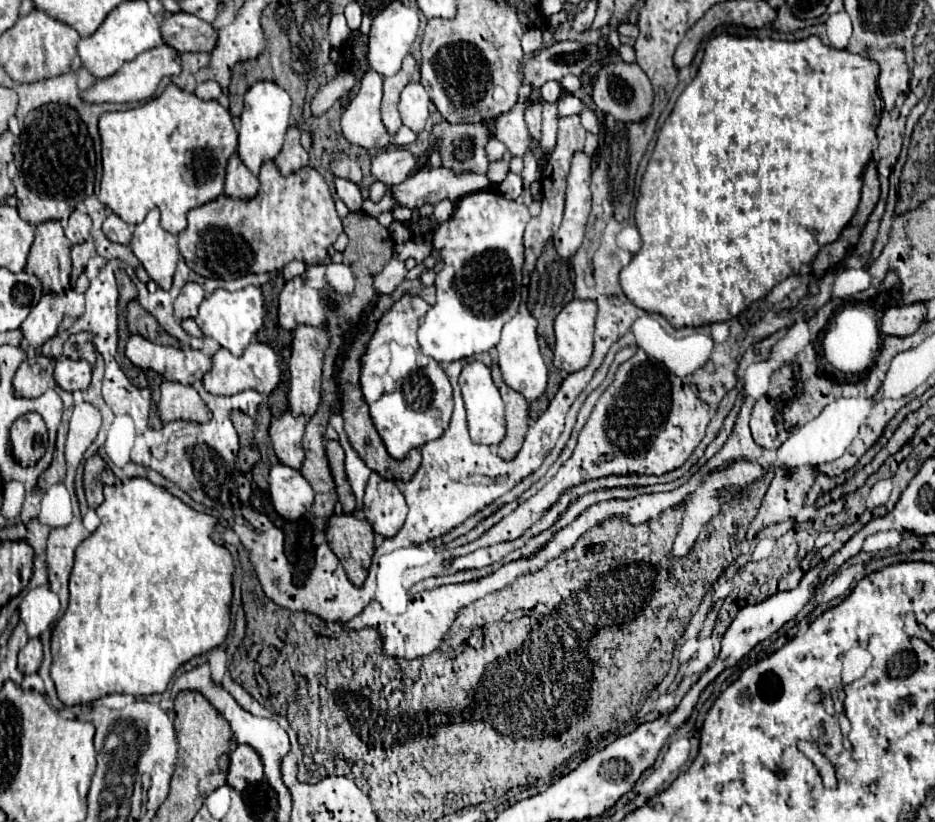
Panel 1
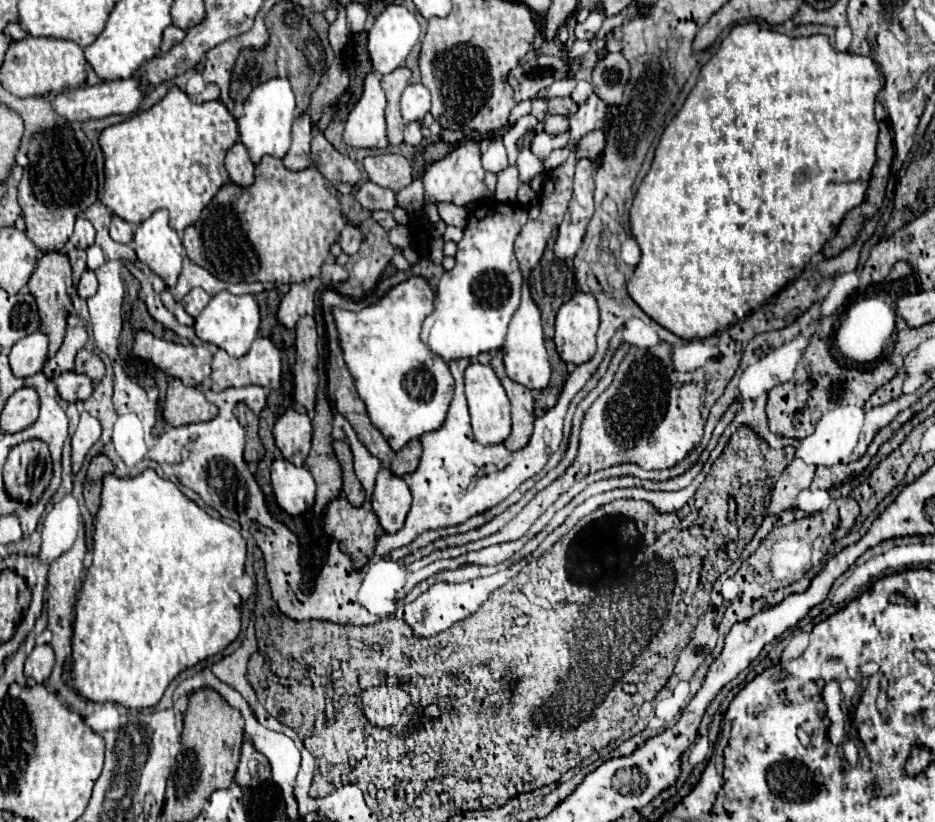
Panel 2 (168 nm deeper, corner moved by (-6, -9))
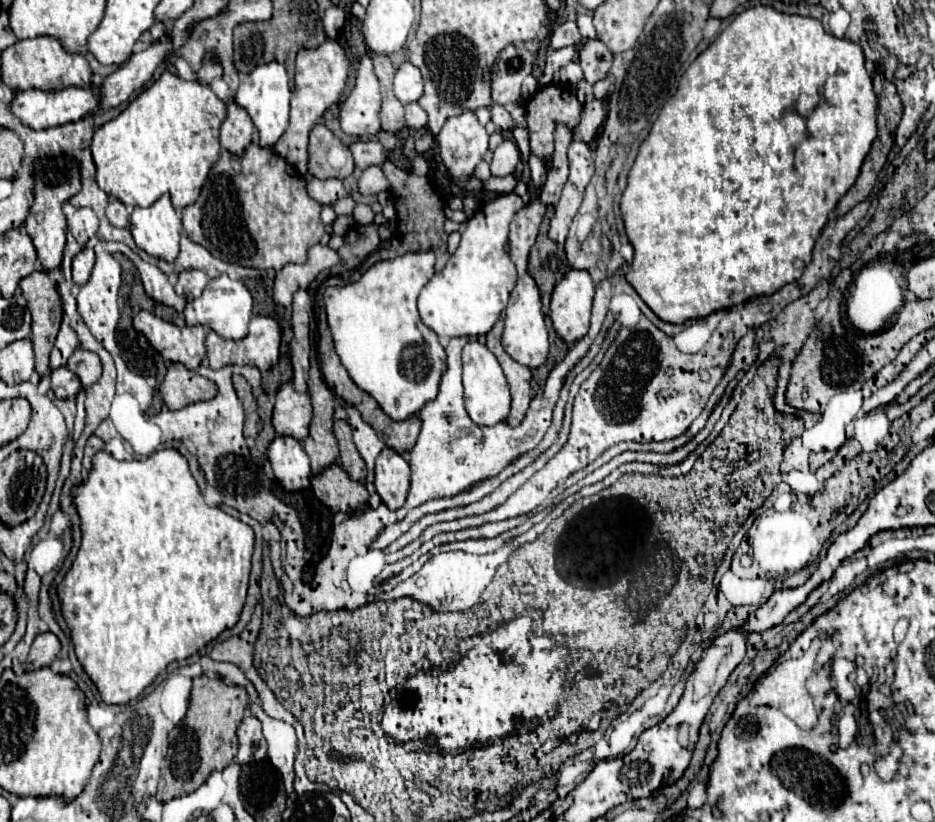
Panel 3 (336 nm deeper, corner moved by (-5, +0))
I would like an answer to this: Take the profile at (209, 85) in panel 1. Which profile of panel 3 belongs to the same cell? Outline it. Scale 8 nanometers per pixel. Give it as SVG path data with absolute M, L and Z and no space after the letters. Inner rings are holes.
M207 55L207 59L203 61L203 67L197 71L197 75L199 75L199 81L201 83L209 85L213 79L217 79L217 77L223 75L223 69L221 69L221 65L213 63L213 59Z

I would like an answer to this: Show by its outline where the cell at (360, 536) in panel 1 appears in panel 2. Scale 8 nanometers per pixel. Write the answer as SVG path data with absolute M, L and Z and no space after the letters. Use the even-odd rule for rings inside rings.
M338 496L324 510L324 530L326 534L330 534L340 542L340 550L352 558L354 568L362 568L368 564L368 560L374 554L376 530L378 530L378 518L372 510L364 510L362 506L354 508L344 496Z

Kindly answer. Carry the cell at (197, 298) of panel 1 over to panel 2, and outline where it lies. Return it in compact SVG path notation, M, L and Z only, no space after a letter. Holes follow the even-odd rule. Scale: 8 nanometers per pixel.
M192 288L192 290L182 298L182 306L184 306L184 310L186 310L192 318L196 318L208 302L210 302L210 294L208 294L206 290L202 290L202 288Z

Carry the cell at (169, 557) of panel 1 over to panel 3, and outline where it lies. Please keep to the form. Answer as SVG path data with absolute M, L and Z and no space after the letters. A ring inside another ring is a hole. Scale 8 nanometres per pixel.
M161 449L149 455L145 461L117 461L113 455L99 451L93 457L93 469L89 471L87 483L79 485L73 491L75 505L81 517L81 531L83 541L77 553L77 559L73 561L73 567L65 575L63 583L59 585L59 599L63 607L63 617L71 629L71 639L75 631L75 655L85 669L85 673L95 683L101 699L105 703L121 705L129 703L131 699L137 699L153 681L155 677L173 661L185 659L185 655L195 655L201 651L207 643L217 639L225 629L231 629L241 615L241 609L245 605L247 595L247 581L249 581L249 569L251 569L251 553L253 553L253 529L239 519L223 513L219 507L209 507L195 483L195 479L189 473L187 459L181 457L175 449Z

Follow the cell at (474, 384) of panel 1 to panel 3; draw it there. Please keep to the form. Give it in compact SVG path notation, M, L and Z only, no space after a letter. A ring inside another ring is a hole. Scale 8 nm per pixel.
M469 341L463 347L463 387L465 387L465 407L473 423L481 427L491 427L507 419L511 409L511 394L505 375L497 357L479 341Z

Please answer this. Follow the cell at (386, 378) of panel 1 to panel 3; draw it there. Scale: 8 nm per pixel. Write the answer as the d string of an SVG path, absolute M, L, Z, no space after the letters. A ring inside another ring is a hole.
M433 251L409 253L373 265L367 273L363 273L363 277L357 283L325 289L325 309L329 317L329 327L333 333L335 351L343 367L347 369L355 385L369 393L385 411L385 415L393 421L405 421L417 415L427 403L435 401L439 393L439 381L447 367L447 355L445 349L439 345L437 333L423 325L417 313L417 297L421 289L433 279L433 275L435 275Z

